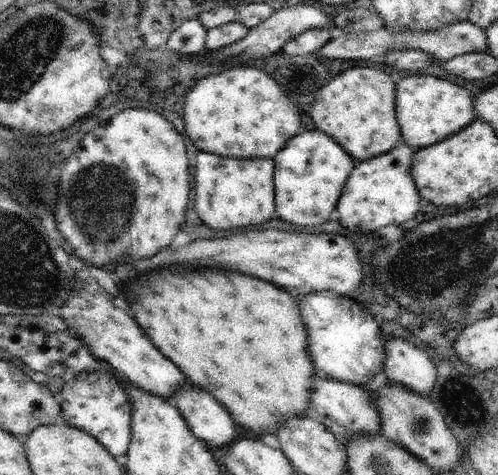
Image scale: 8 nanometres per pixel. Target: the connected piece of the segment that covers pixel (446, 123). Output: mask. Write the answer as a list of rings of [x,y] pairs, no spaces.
[[[419,72],[410,73],[395,86],[395,113],[401,128],[401,137],[409,147],[417,150],[458,134],[478,118],[473,99],[468,90],[448,80]]]

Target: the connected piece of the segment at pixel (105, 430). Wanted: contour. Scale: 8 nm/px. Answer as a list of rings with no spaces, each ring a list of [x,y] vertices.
[[[107,364],[102,369],[82,371],[73,379],[67,380],[59,394],[61,400],[61,420],[70,426],[85,430],[108,452],[116,458],[120,454],[126,454],[132,436],[133,404],[129,392],[123,385],[124,376]]]

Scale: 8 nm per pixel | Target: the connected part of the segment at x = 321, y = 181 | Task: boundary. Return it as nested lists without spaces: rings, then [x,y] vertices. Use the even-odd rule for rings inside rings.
[[[302,129],[276,154],[274,160],[274,216],[302,228],[314,228],[328,220],[336,210],[339,196],[357,163],[337,142],[318,129]]]

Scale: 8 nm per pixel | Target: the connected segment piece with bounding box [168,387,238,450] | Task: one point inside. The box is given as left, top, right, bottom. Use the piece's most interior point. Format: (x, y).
(210, 423)

